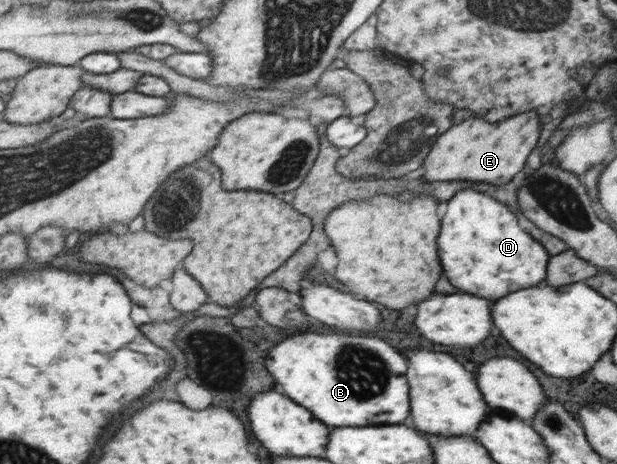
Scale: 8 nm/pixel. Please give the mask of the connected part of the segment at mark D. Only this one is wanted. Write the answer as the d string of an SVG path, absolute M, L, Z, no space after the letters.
M462 190L448 204L450 206L444 216L444 234L440 234L440 258L444 258L444 276L452 286L464 290L466 294L480 294L480 298L498 300L510 292L545 283L551 256L529 232L524 232L518 226L518 220L508 206L492 198L486 191L476 190Z

